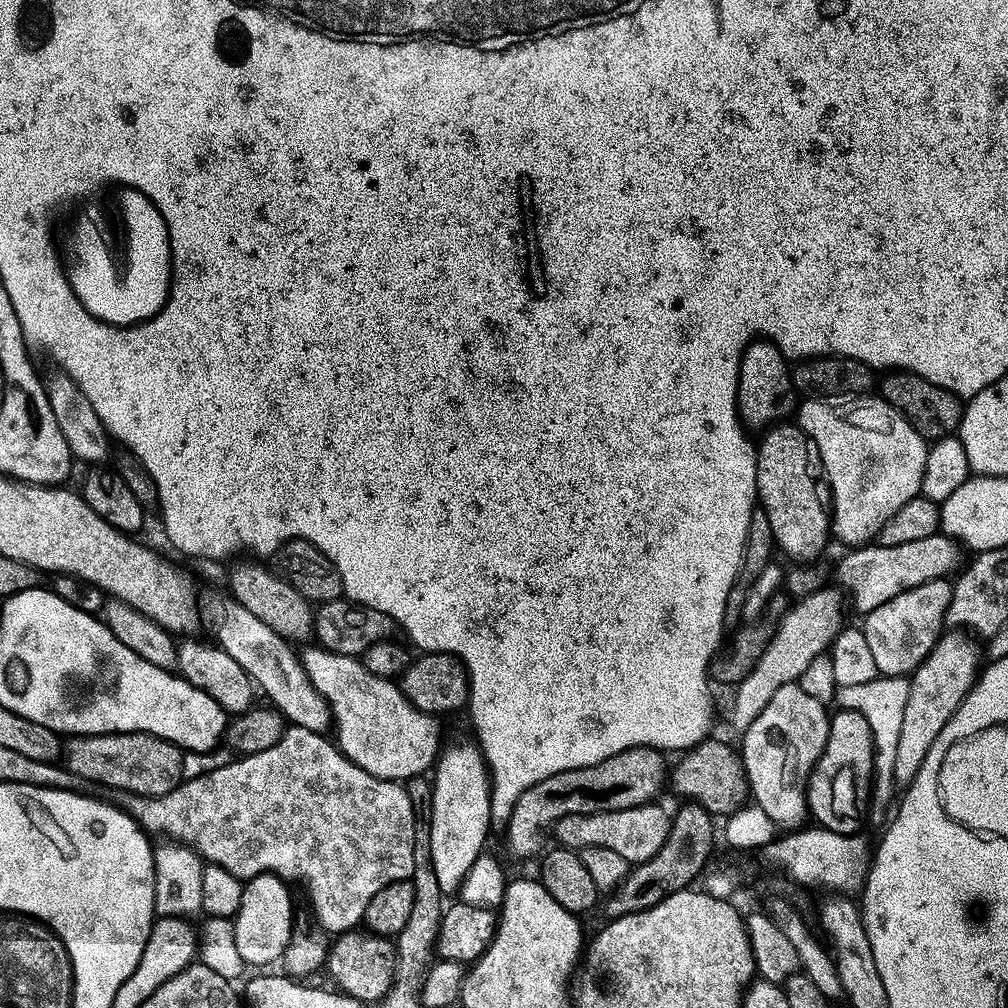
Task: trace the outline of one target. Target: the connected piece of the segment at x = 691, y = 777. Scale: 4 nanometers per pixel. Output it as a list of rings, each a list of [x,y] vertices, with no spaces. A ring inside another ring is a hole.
[[[705,738],[693,748],[687,749],[684,756],[676,764],[676,769],[671,769],[670,784],[676,787],[676,792],[685,801],[701,804],[707,812],[724,818],[739,808],[745,807],[749,799],[748,775],[744,773],[743,759],[734,748],[723,744],[720,740]]]

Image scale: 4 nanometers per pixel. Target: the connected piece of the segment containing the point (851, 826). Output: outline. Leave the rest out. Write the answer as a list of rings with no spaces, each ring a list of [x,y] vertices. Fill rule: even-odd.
[[[841,707],[839,711],[831,713],[826,746],[808,776],[808,810],[819,827],[839,835],[854,836],[861,831],[860,823],[870,809],[876,747],[870,722],[866,722],[859,710]]]

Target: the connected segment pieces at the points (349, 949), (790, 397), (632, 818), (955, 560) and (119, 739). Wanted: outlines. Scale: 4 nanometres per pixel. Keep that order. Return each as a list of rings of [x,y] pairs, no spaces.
[[[349,930],[339,933],[331,941],[326,973],[345,996],[365,1002],[380,1002],[392,990],[397,963],[396,949],[389,937],[377,936],[367,930]]]
[[[759,338],[745,348],[740,359],[738,374],[738,390],[736,391],[736,410],[740,413],[741,421],[749,429],[767,429],[781,418],[793,415],[798,404],[798,396],[792,387],[790,364],[780,349],[768,340]]]
[[[653,802],[634,806],[626,810],[610,810],[598,814],[582,814],[581,816],[567,816],[562,818],[554,829],[563,847],[579,850],[586,846],[606,846],[606,850],[615,850],[622,854],[622,858],[628,860],[629,865],[635,866],[652,860],[668,837],[668,831],[672,829],[670,812],[659,808],[659,803]]]
[[[943,534],[898,546],[886,546],[876,542],[871,546],[856,546],[845,552],[848,553],[841,558],[840,565],[835,565],[834,580],[845,593],[848,591],[852,595],[852,604],[860,614],[872,612],[878,606],[890,602],[890,598],[914,586],[951,577],[962,564],[961,545],[953,537]]]
[[[107,732],[101,736],[74,736],[65,739],[62,744],[62,764],[69,772],[78,774],[89,785],[105,784],[108,788],[117,788],[120,794],[134,796],[165,796],[170,794],[185,779],[185,753],[177,744],[151,736],[149,732]]]

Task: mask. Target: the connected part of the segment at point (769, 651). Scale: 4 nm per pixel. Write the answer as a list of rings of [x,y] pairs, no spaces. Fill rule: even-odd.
[[[825,586],[816,593],[797,599],[780,617],[762,658],[758,658],[748,677],[735,685],[732,724],[737,728],[737,733],[743,734],[750,722],[754,722],[754,718],[758,718],[762,710],[766,710],[766,702],[774,698],[774,690],[778,690],[783,684],[797,683],[802,670],[806,670],[806,666],[810,666],[816,656],[823,656],[831,649],[833,640],[842,629],[839,595],[841,593],[835,587]]]

